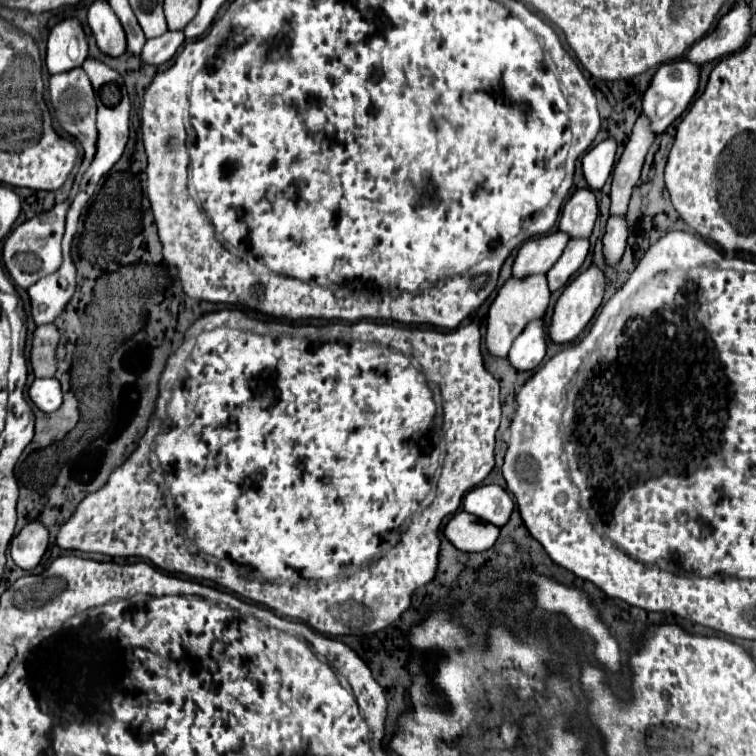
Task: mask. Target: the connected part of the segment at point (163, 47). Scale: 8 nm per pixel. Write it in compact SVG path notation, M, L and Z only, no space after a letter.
M167 31L145 43L141 51L141 59L151 65L161 65L175 55L175 51L179 49L179 45L183 45L183 41L185 41L183 31Z

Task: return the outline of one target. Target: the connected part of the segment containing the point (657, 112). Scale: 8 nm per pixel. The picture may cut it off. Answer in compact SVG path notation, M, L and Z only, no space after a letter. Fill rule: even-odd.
M679 59L673 63L665 63L657 69L657 73L651 79L649 89L643 95L643 113L651 119L651 127L655 133L663 133L693 101L697 89L699 89L699 77L701 67L691 63L689 59Z

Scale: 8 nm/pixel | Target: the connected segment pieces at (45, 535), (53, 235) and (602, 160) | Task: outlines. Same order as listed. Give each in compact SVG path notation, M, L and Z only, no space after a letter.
M29 521L11 539L11 557L23 571L35 569L49 547L49 529L41 521Z
M71 197L67 203L59 203L51 211L25 221L17 229L13 229L11 235L7 237L7 241L3 245L3 261L5 261L13 281L19 287L27 289L27 287L35 285L41 277L47 277L61 267L61 263L63 263L61 241L63 241L63 233L65 233L65 215L67 215L69 205L71 205Z
M613 137L601 141L593 149L589 149L583 157L583 175L591 189L601 189L611 175L617 153L617 141Z

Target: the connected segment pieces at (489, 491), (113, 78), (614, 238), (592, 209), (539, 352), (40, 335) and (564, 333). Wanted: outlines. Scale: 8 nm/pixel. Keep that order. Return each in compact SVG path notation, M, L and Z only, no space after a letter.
M479 485L465 495L463 509L477 515L483 521L489 521L497 527L503 527L513 513L513 499L501 485Z
M89 57L83 63L83 69L89 75L95 91L101 91L105 85L115 85L115 87L119 87L119 91L123 89L123 77L115 69L111 69L109 65L105 65L103 61Z
M625 215L609 217L607 231L603 237L603 251L605 251L609 265L619 263L619 259L627 247L627 237L629 237L629 227L627 227Z
M577 189L565 203L559 229L571 237L589 237L599 215L597 199L591 189Z
M543 317L527 323L523 333L513 341L509 361L515 369L535 369L547 351L547 323Z
M39 325L33 335L31 349L31 365L35 377L53 377L57 373L57 351L59 345L59 329L51 325Z
M591 265L589 269L579 273L579 277L575 277L565 287L565 291L561 293L561 297L553 309L553 317L551 317L551 325L549 325L549 337L555 343L571 343L573 339L577 339L581 335L581 331L585 329L585 325L591 321L597 307L601 305L605 289L607 289L607 279L605 279L605 273L597 265Z

